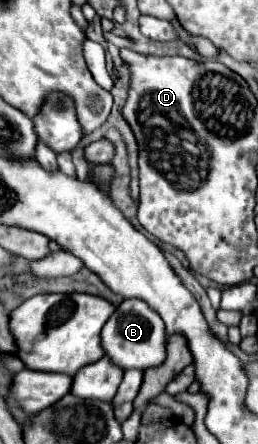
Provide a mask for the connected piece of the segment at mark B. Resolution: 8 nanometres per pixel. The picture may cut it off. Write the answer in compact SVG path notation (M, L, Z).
M133 298L133 300L125 300L123 304L119 304L115 314L103 326L101 336L103 336L105 354L111 356L111 360L123 370L129 370L129 368L147 370L151 366L159 366L165 360L167 334L165 334L163 320L159 318L159 314L155 314L153 308L149 308L141 300Z

